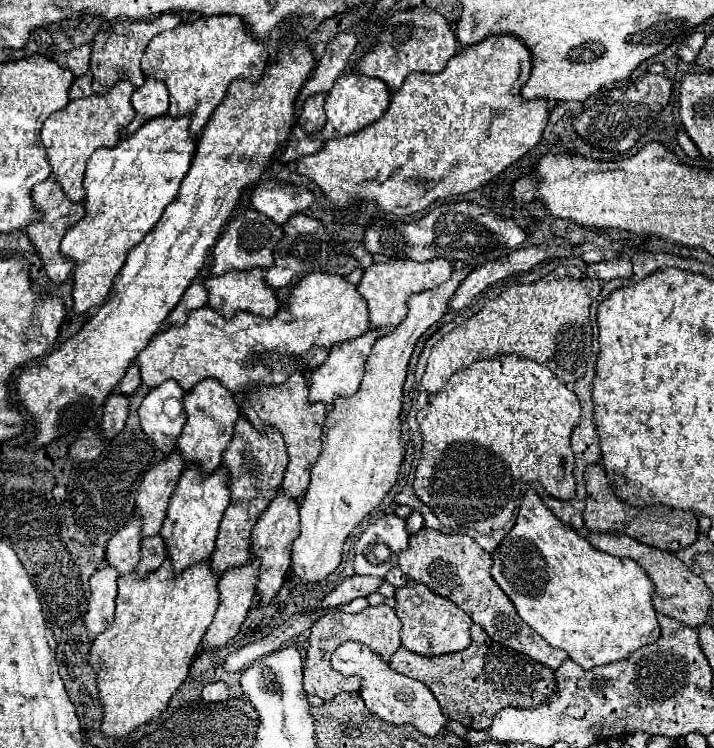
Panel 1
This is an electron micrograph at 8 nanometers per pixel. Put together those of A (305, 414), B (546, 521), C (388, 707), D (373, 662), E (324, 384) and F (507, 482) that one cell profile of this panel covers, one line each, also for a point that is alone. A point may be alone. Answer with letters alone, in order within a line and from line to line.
A
B
C D
E
F

